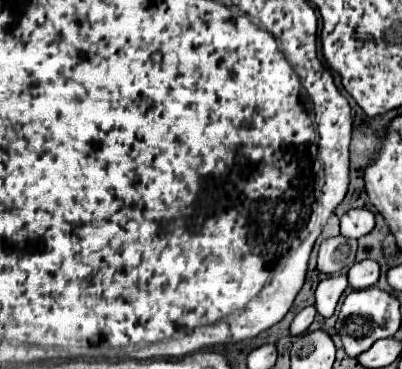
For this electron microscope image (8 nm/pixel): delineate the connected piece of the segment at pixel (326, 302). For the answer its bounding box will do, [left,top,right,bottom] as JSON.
[317,275,349,317]

